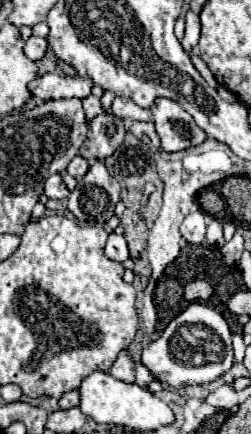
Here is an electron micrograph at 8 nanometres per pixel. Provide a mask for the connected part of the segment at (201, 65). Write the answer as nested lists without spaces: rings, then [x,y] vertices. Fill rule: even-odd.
[[[190,53],[190,57],[192,57],[192,63],[194,63],[194,67],[198,69],[198,73],[200,73],[200,75],[202,75],[204,79],[206,79],[206,83],[208,83],[210,87],[214,87],[214,89],[218,89],[220,85],[218,85],[218,81],[214,79],[214,75],[212,75],[212,71],[208,69],[208,65],[206,65],[206,63],[204,63],[204,61],[202,61],[202,59],[200,59],[198,55],[196,55],[196,53]]]

